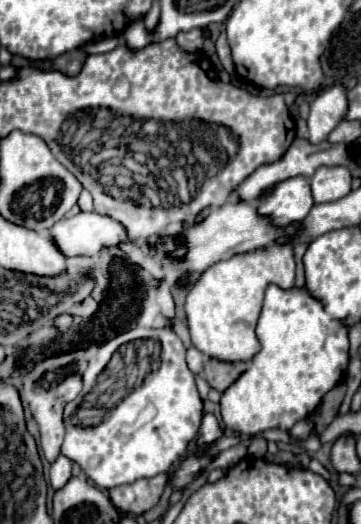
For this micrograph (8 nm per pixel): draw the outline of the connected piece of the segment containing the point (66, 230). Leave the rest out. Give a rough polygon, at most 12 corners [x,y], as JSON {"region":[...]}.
{"region":[[99,213],[57,221],[51,239],[67,257],[91,257],[131,241]]}

